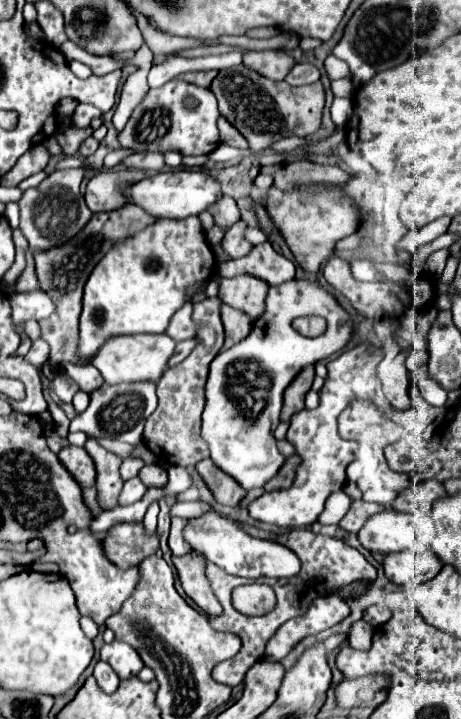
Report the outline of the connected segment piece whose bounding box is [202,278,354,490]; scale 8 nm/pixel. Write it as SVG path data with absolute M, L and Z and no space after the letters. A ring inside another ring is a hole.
M290 280L280 286L270 286L264 302L262 316L252 324L250 334L234 344L228 350L222 350L210 364L210 374L206 382L206 408L202 414L202 438L210 446L210 458L214 464L224 470L226 474L234 476L234 480L250 490L250 488L262 488L264 482L268 482L276 470L280 470L284 456L276 448L274 430L280 424L280 408L282 408L282 394L286 386L296 378L296 374L308 366L316 364L322 358L330 358L332 354L340 352L354 334L354 324L350 314L338 304L338 300L322 288L318 282L312 280ZM300 316L320 316L326 320L326 332L318 338L306 338L300 336L292 328L292 320Z

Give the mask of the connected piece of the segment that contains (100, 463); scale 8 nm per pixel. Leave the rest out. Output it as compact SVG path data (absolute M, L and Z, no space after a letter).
M88 440L84 444L84 450L90 454L90 458L94 460L94 466L96 466L98 504L104 510L112 510L114 506L118 506L118 494L120 494L122 484L124 484L124 480L120 478L120 472L118 472L122 458L104 450L94 440Z

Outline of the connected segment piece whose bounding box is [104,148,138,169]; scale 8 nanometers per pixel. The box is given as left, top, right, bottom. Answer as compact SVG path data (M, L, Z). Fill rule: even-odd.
M126 148L114 149L111 152L109 152L109 154L105 157L104 166L108 169L111 169L120 162L122 162L124 158L135 153L138 153L138 151Z

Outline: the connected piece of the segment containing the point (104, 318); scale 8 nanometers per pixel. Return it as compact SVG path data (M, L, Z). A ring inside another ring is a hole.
M198 216L184 220L156 220L142 232L118 240L92 270L82 300L80 356L88 362L104 338L120 334L160 334L172 314L184 306L186 288L212 276L214 252L204 238Z

